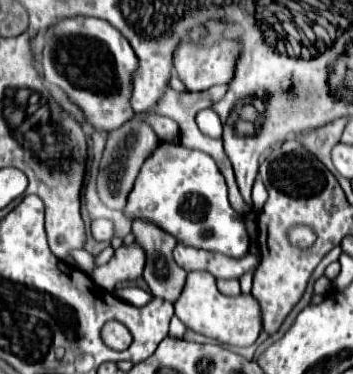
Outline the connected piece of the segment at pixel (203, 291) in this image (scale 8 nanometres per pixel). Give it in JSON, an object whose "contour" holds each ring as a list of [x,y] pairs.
{"contour":[[[195,270],[187,276],[183,294],[175,302],[175,314],[193,332],[221,340],[223,344],[231,346],[251,346],[261,330],[259,304],[255,304],[253,296],[243,293],[240,293],[238,298],[223,296],[215,286],[215,276],[205,270]]]}

